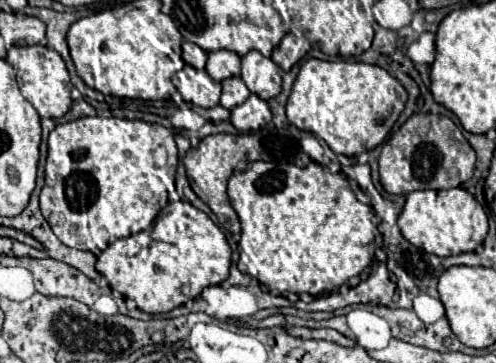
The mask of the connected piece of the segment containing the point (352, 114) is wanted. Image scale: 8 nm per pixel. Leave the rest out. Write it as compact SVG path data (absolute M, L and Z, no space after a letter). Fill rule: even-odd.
M310 58L296 76L286 104L286 116L296 128L322 138L334 154L358 156L378 146L390 134L404 104L404 86L380 66Z

